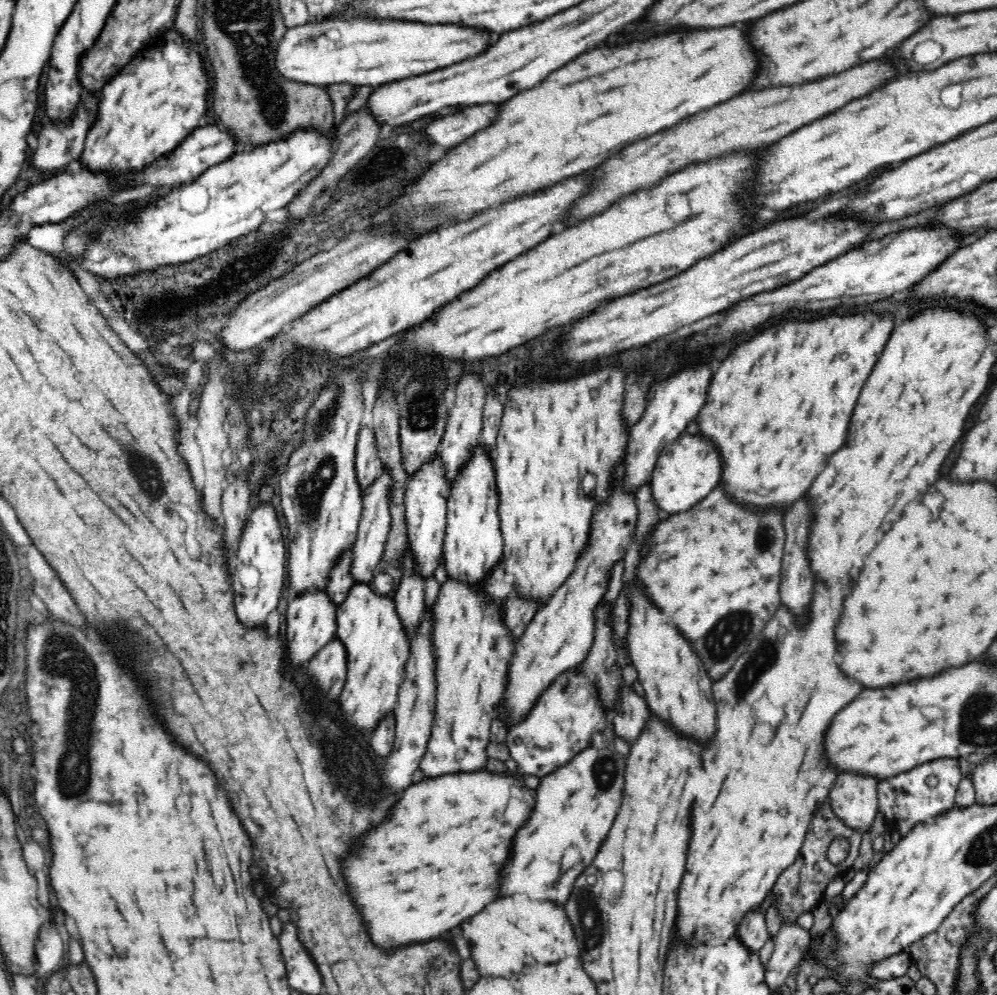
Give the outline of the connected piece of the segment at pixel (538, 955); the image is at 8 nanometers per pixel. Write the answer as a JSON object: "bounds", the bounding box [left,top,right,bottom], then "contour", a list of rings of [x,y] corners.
{"bounds":[458,894,580,978],"contour":[[[524,894],[488,904],[480,914],[472,916],[470,922],[458,926],[458,930],[472,942],[471,958],[482,976],[510,978],[524,966],[534,966],[538,962],[552,964],[568,956],[580,958],[572,924],[562,906],[548,900],[528,900]]]}

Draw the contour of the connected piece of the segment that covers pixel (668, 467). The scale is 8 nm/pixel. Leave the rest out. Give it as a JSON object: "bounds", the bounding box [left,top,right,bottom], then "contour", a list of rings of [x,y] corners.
{"bounds":[649,435,722,516],"contour":[[[680,435],[674,442],[664,447],[660,453],[649,482],[652,499],[656,507],[666,516],[690,510],[696,502],[704,500],[720,482],[722,462],[718,450],[702,435]]]}

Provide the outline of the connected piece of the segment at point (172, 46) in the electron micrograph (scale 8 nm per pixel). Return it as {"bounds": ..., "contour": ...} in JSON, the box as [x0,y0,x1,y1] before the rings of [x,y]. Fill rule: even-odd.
{"bounds":[78,30,210,196],"contour":[[[176,30],[168,31],[162,44],[140,51],[99,92],[99,106],[78,158],[82,170],[93,174],[103,172],[114,185],[112,196],[120,192],[132,192],[135,188],[138,192],[140,184],[133,182],[132,174],[140,174],[148,166],[156,164],[199,128],[198,121],[206,114],[206,95],[210,88],[208,76],[202,68],[202,56]]]}

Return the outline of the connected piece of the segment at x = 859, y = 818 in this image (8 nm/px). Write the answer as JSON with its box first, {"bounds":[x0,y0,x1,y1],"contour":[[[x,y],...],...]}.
{"bounds":[827,771,879,836],"contour":[[[848,771],[837,775],[827,797],[832,813],[862,836],[870,832],[878,808],[879,780]]]}

